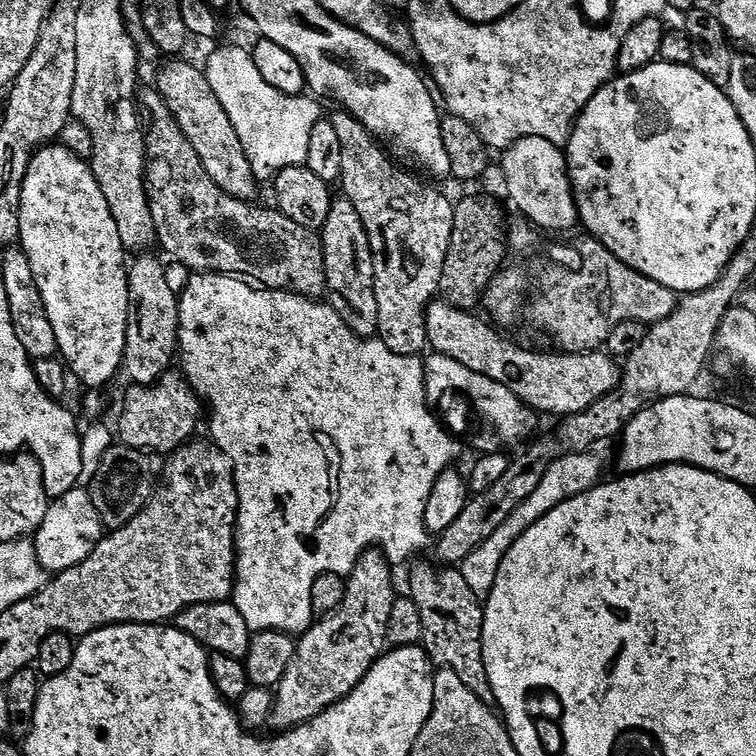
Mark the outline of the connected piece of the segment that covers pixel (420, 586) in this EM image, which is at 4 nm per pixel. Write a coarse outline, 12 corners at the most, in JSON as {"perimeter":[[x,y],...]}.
{"perimeter":[[411,565],[422,647],[480,700],[484,605],[458,570]]}

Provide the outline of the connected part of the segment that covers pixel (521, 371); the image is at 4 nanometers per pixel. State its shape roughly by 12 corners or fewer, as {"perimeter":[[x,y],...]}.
{"perimeter":[[440,298],[433,353],[537,414],[585,412],[621,369],[607,351],[535,352]]}

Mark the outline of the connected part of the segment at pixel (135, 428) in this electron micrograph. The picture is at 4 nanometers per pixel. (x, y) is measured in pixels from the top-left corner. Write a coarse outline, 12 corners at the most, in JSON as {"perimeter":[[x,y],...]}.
{"perimeter":[[179,371],[132,386],[127,447],[171,454],[197,435],[202,404]]}

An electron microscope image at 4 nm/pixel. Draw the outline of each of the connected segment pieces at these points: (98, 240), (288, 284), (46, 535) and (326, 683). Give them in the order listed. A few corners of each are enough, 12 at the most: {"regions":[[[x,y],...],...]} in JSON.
{"regions":[[[32,155],[20,243],[59,359],[122,372],[126,249],[91,163]],[[141,91],[156,239],[193,273],[320,298],[319,235],[206,174]],[[91,491],[49,503],[34,534],[48,574],[83,562],[105,535]],[[369,550],[299,637],[271,727],[334,706],[386,651],[393,565]]]}

